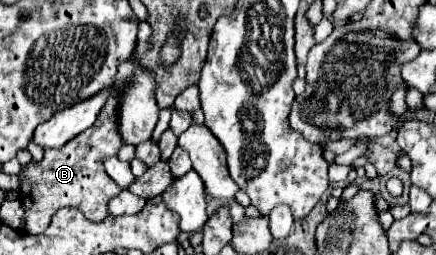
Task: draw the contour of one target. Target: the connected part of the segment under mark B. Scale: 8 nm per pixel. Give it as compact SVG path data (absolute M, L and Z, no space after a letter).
M113 92L103 106L103 110L97 116L95 126L91 130L83 130L83 134L75 136L67 146L45 150L45 156L41 162L29 162L21 172L21 186L19 186L19 200L25 211L24 231L28 234L41 234L49 226L53 214L59 208L73 206L79 208L89 220L99 222L103 220L107 212L109 198L117 196L121 192L111 178L107 178L107 172L103 170L103 158L115 156L119 148L123 146L123 140L117 134L115 126L115 112L117 112L117 94Z

